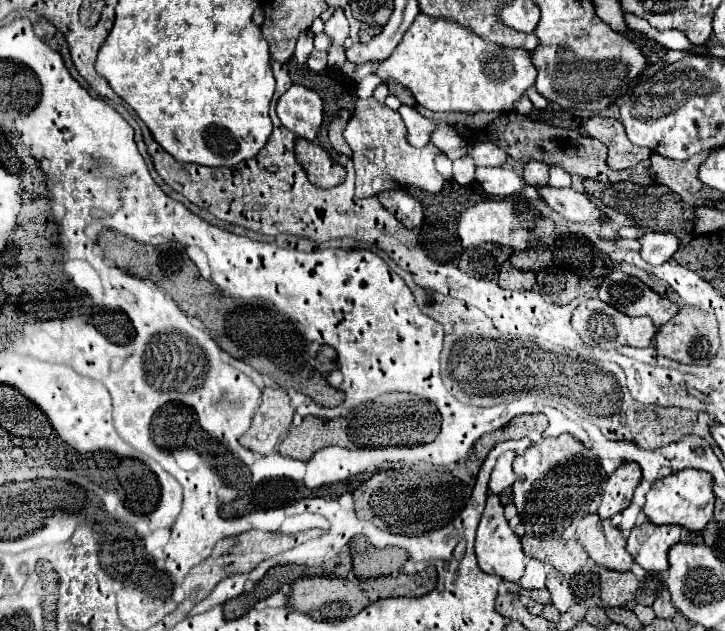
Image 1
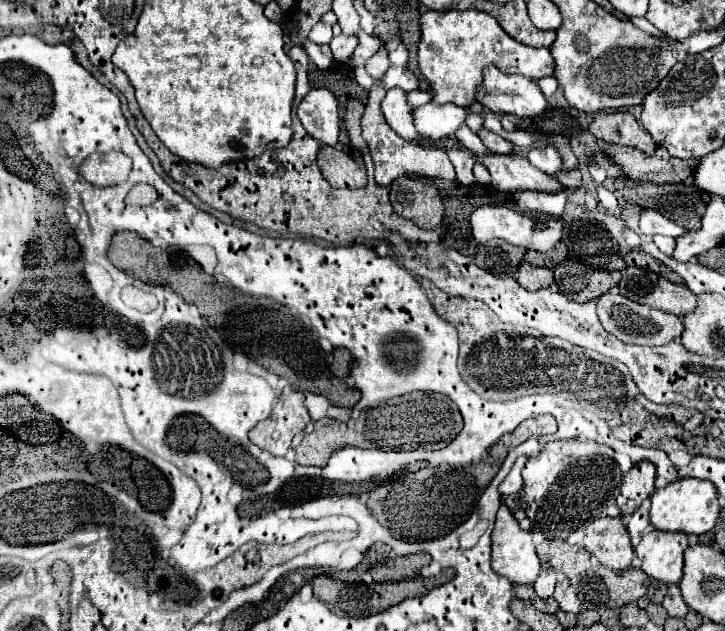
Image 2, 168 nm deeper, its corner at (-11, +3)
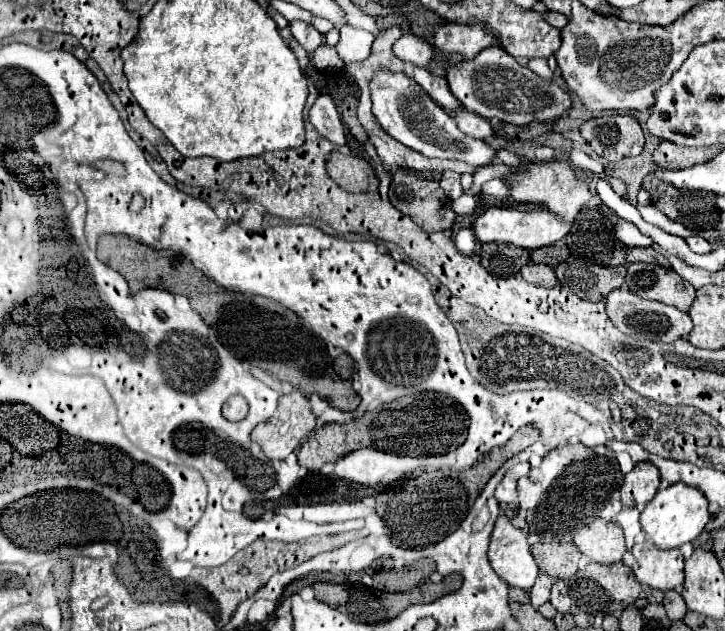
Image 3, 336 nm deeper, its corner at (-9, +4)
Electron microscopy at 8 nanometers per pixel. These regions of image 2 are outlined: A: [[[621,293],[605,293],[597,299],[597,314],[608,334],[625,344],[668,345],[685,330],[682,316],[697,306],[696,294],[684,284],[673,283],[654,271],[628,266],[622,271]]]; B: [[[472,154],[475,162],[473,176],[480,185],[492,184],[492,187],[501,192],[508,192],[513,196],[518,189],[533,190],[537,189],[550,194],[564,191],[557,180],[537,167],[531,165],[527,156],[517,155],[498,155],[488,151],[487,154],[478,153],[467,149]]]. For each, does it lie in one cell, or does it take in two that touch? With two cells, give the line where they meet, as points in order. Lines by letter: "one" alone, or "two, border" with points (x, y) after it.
A: two, border (619, 293), (635, 302), (647, 304), (681, 317)
B: two, border (476, 162), (480, 162), (487, 169), (492, 183)

